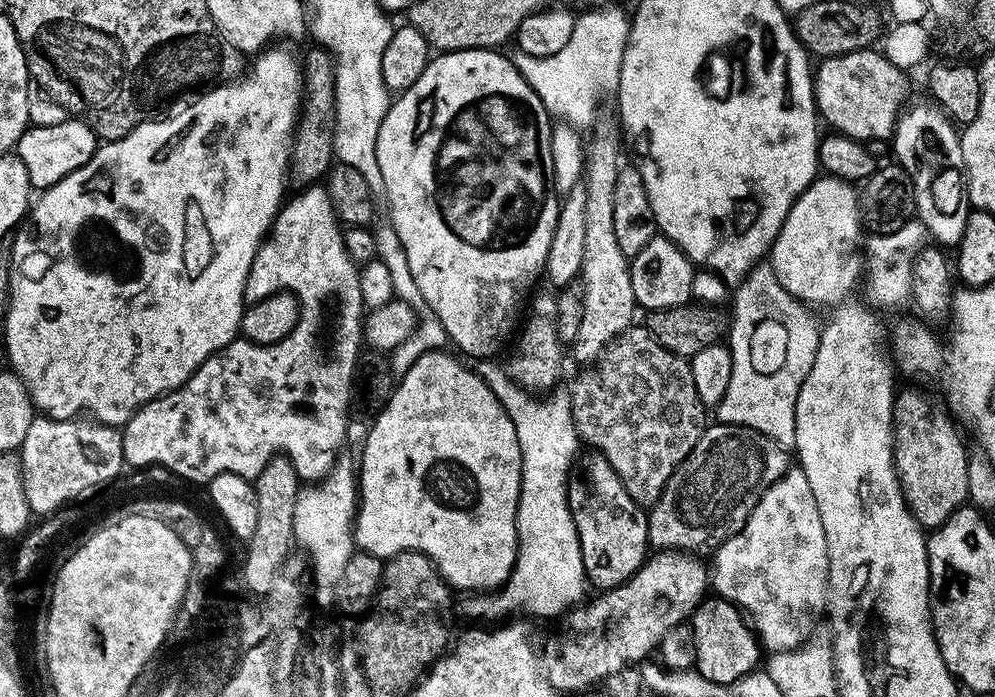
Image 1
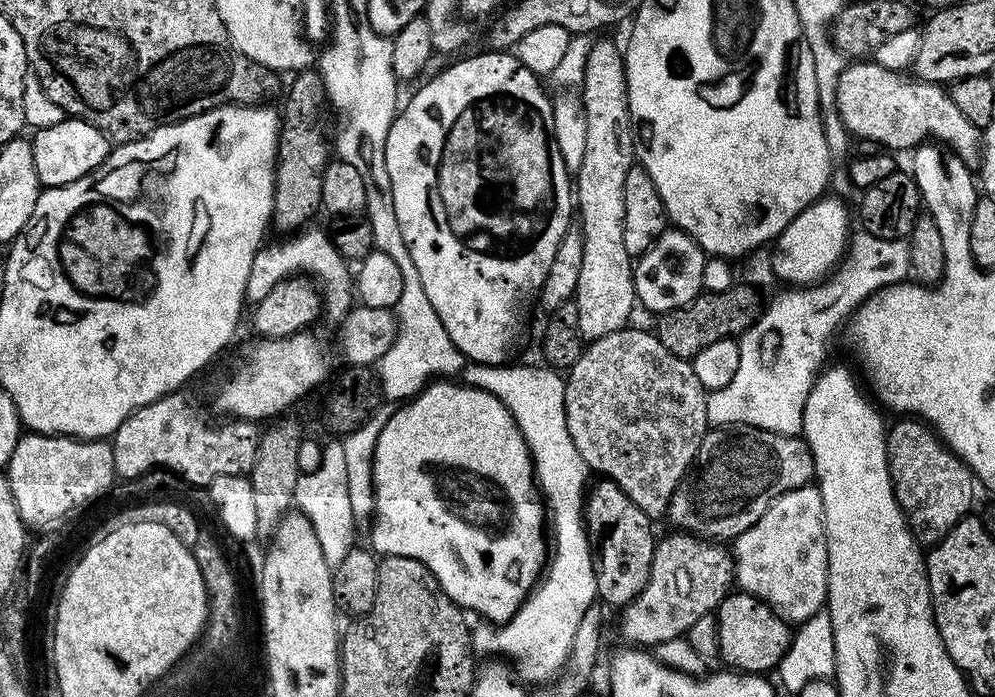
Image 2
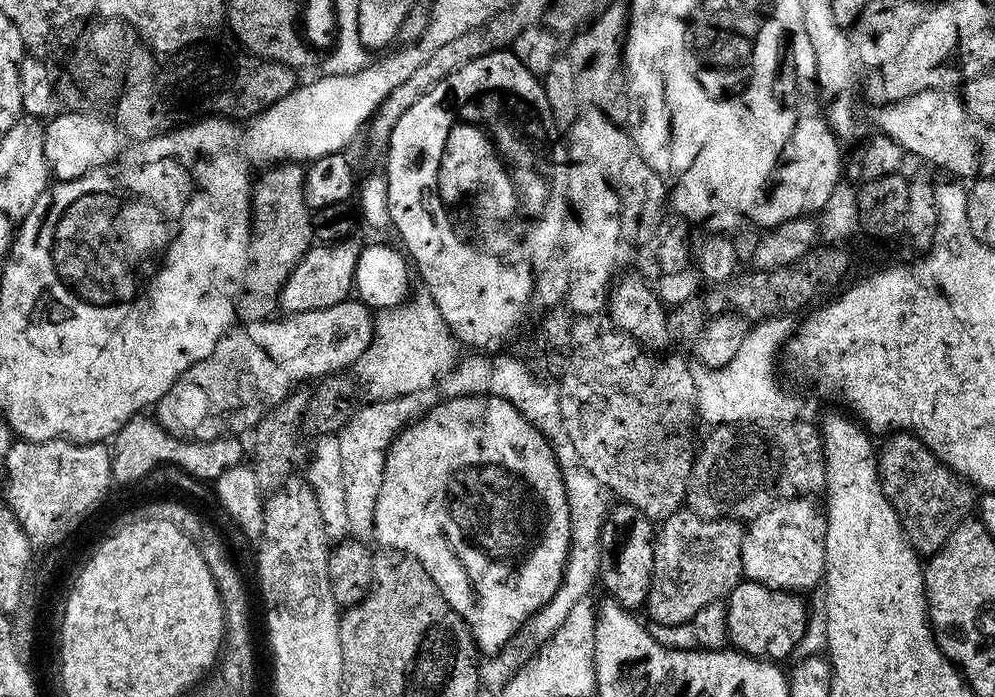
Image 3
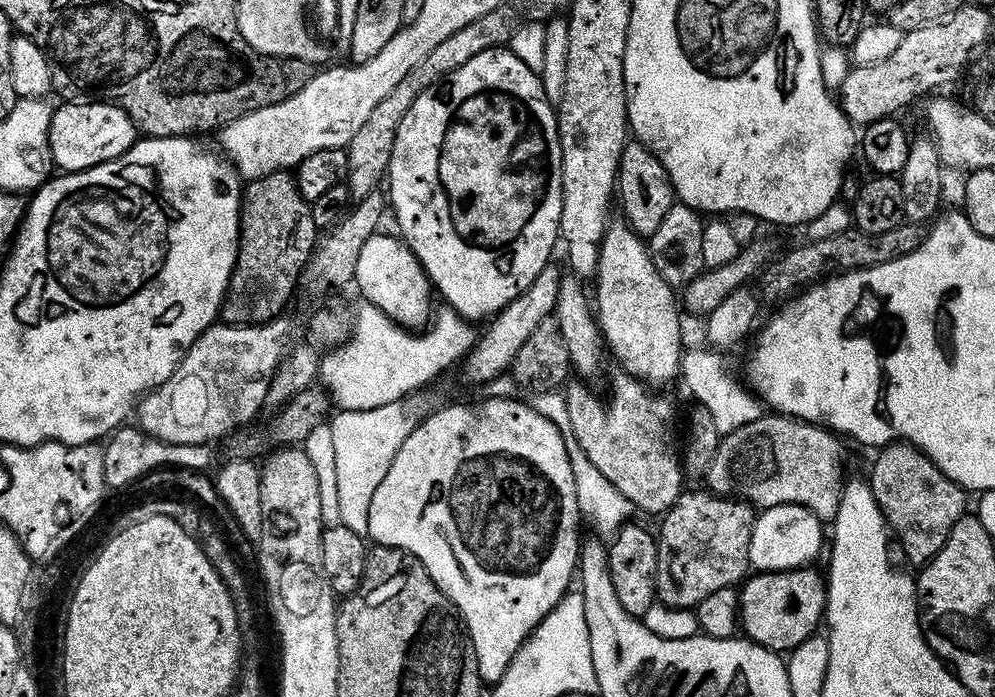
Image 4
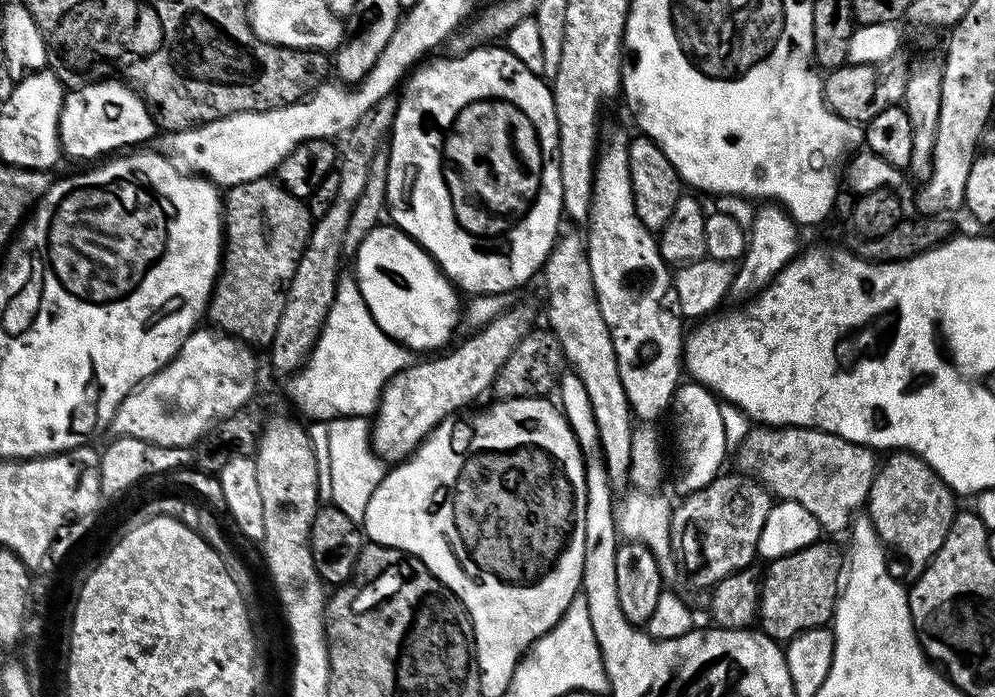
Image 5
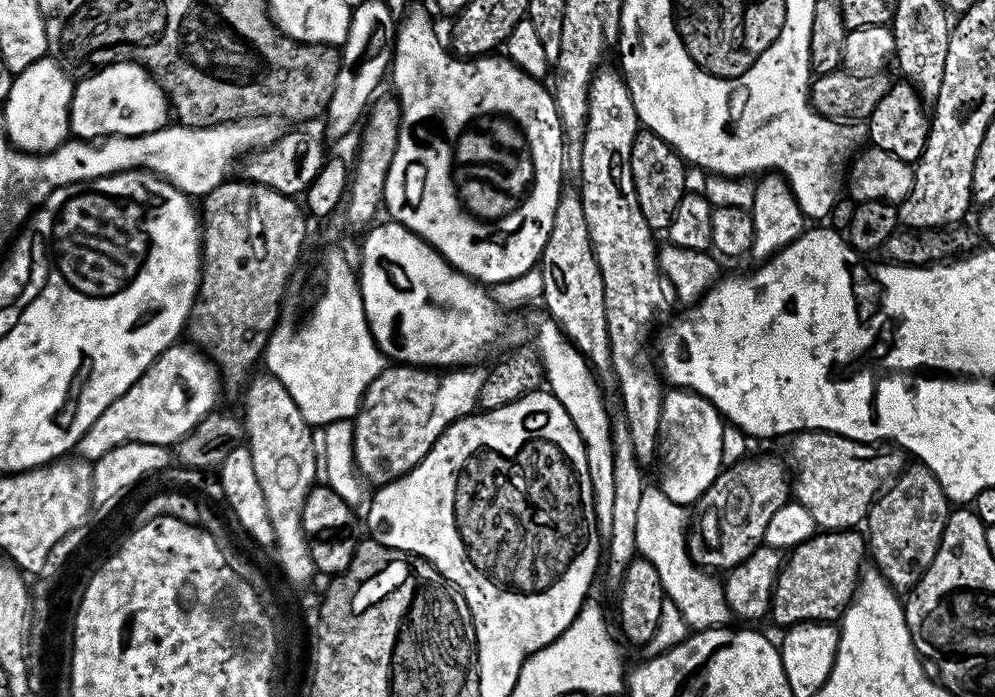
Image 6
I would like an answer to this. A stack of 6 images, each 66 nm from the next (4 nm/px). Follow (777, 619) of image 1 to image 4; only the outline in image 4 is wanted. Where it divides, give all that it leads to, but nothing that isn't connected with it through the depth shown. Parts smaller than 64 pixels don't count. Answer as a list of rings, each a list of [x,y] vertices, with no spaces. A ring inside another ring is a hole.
[[[783,504],[773,508],[765,508],[757,515],[752,533],[750,534],[749,565],[756,572],[785,572],[791,568],[802,568],[813,563],[812,559],[820,552],[820,547],[825,547],[826,532],[822,529],[821,520],[803,504]]]

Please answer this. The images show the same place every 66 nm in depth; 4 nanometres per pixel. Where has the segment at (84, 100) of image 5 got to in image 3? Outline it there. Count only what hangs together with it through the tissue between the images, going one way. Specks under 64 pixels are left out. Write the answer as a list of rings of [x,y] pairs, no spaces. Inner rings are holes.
[[[61,111],[44,124],[44,150],[48,171],[57,181],[73,180],[117,159],[122,133],[111,120],[95,112]]]

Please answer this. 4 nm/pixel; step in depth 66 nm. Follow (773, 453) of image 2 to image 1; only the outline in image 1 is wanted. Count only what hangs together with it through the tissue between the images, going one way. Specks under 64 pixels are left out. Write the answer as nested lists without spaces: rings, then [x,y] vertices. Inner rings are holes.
[[[709,423],[697,445],[670,474],[669,482],[656,504],[647,509],[649,545],[656,550],[696,554],[701,551],[699,548],[704,548],[707,544],[723,544],[738,530],[742,530],[765,490],[788,473],[788,456],[790,460],[789,449],[758,430],[750,430],[741,424]]]

